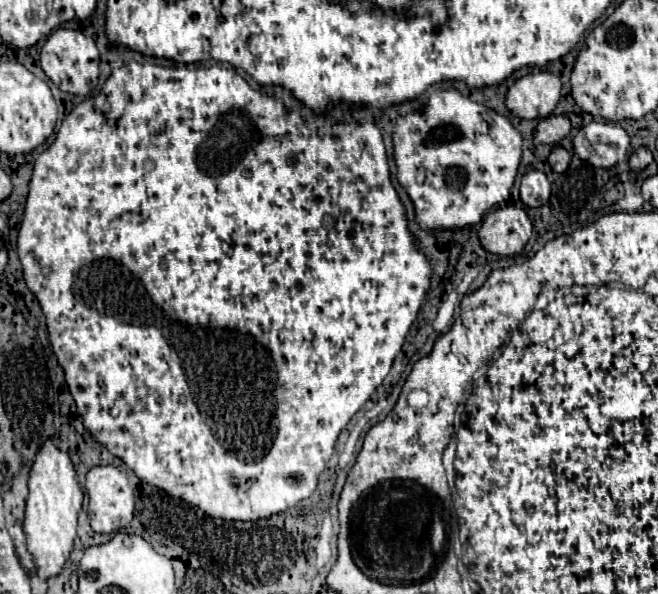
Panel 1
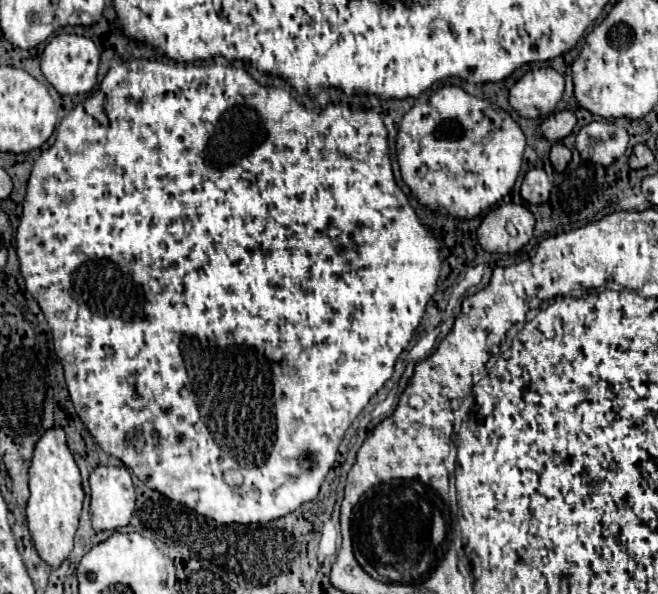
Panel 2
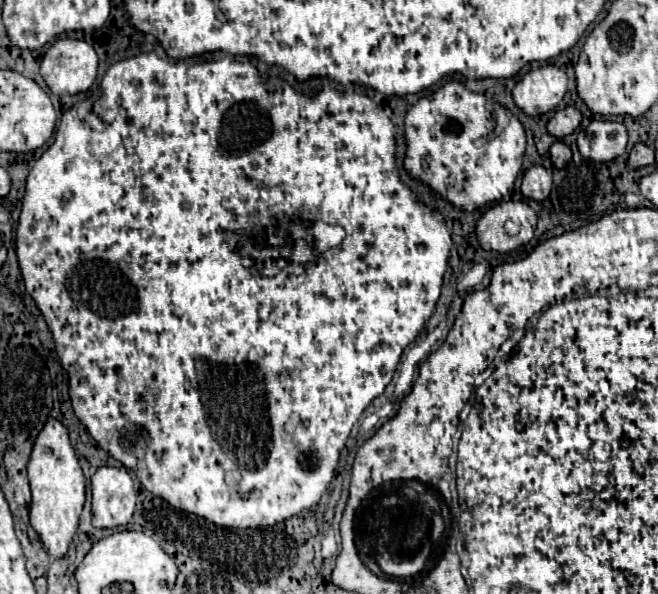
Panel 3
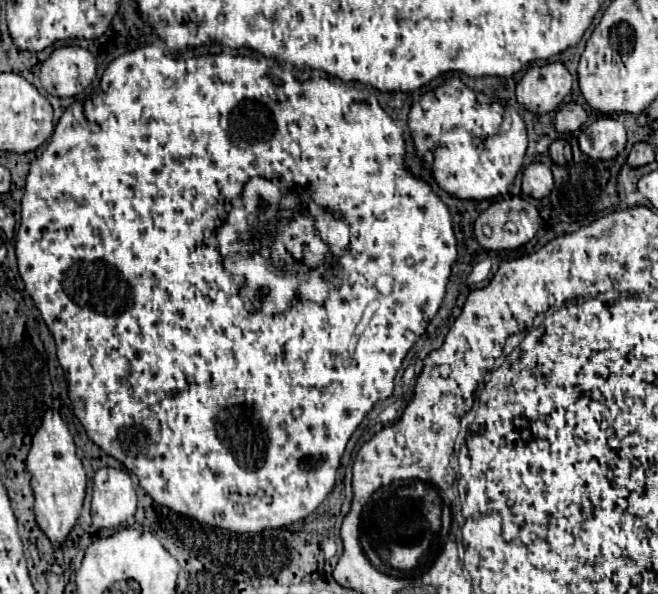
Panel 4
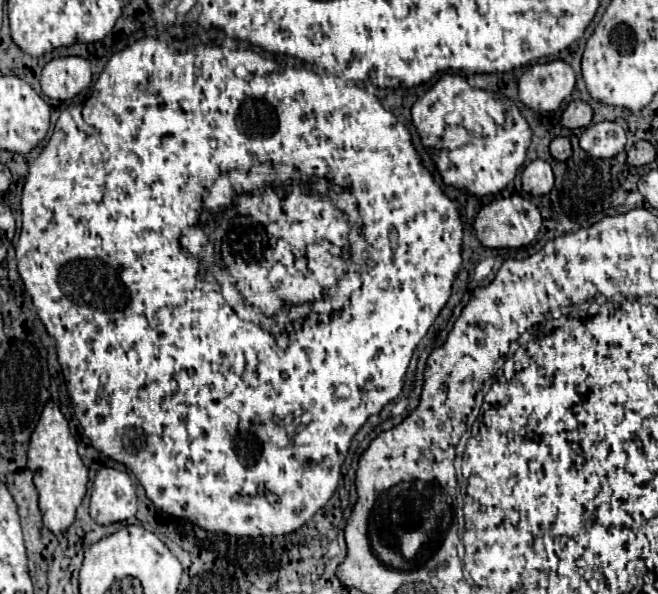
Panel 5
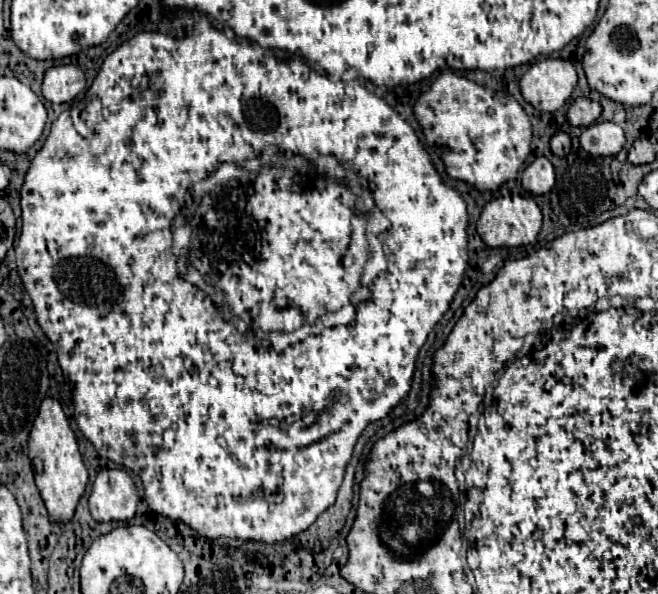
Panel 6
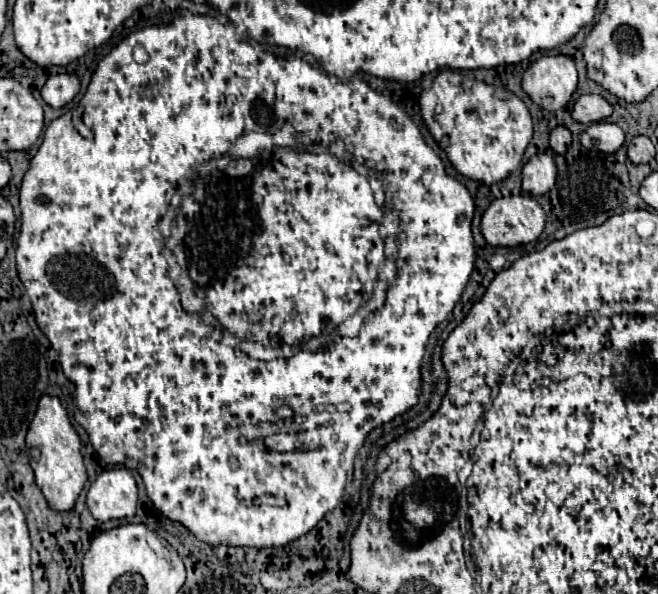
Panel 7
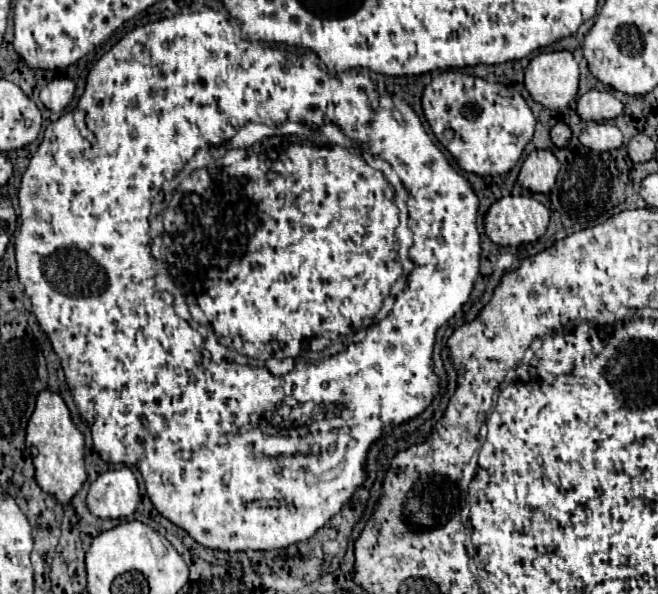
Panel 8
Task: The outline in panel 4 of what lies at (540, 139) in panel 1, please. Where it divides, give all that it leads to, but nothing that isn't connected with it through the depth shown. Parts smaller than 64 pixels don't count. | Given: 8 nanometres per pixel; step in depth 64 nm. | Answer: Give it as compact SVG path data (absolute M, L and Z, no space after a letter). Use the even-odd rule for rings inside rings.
M570 102L570 104L566 104L562 110L558 110L558 114L554 116L552 124L554 124L554 128L556 128L560 134L564 134L564 132L574 132L574 130L578 130L578 128L586 122L586 118L588 118L586 110L584 110L582 106L578 106L578 104Z

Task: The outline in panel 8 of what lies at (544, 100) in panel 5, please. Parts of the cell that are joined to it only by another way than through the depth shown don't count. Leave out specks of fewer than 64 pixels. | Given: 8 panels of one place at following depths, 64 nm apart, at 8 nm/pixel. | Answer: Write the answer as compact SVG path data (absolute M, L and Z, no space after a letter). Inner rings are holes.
M542 52L534 56L524 74L524 86L532 100L548 110L564 110L578 92L578 64L570 52Z

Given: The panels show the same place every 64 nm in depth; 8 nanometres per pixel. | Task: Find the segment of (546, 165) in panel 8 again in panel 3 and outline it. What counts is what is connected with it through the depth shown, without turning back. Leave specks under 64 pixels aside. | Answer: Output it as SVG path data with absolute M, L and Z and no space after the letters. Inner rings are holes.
M532 166L522 178L522 194L528 200L542 202L548 198L552 188L552 174L542 166Z

